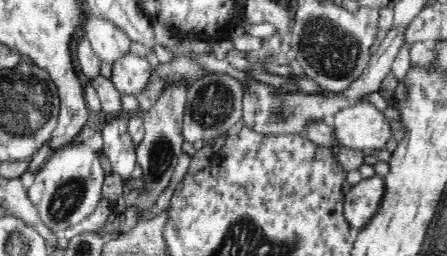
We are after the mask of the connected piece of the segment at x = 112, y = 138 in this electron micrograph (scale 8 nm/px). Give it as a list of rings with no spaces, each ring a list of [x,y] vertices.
[[[118,115],[105,124],[102,129],[103,151],[110,161],[111,167],[123,181],[131,178],[135,169],[136,144],[128,129],[126,115]]]

